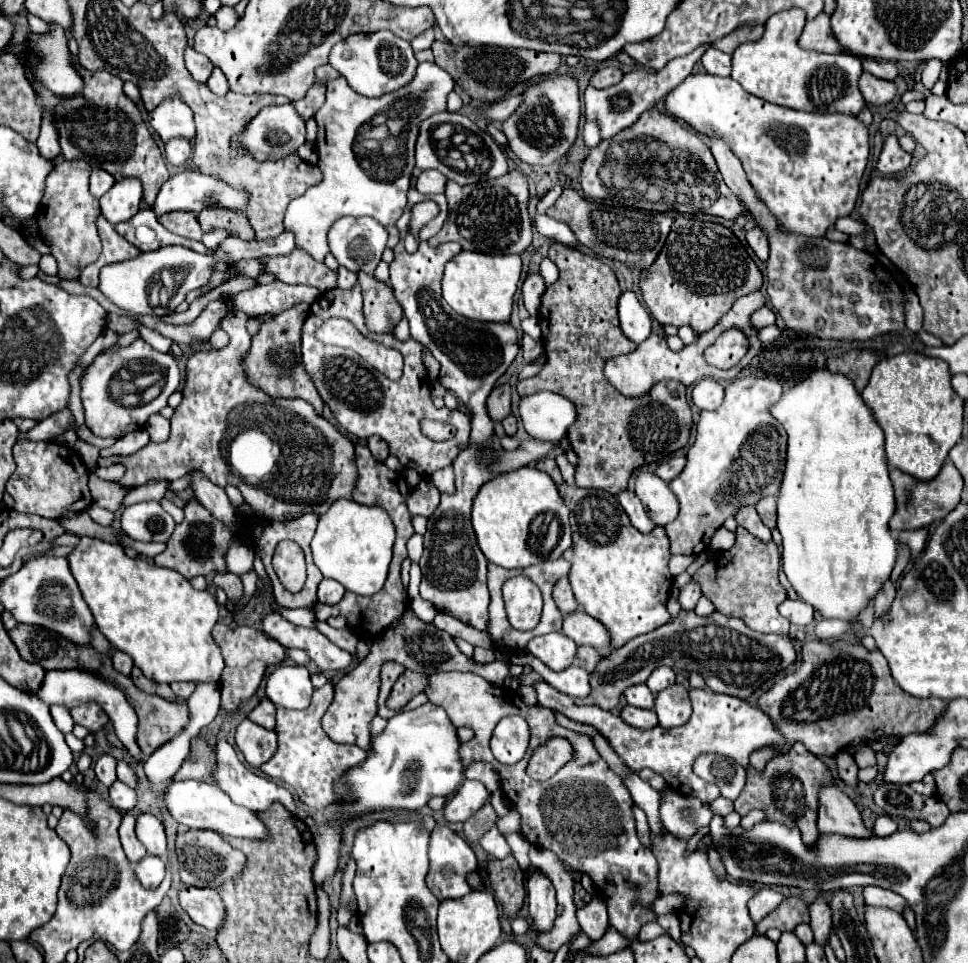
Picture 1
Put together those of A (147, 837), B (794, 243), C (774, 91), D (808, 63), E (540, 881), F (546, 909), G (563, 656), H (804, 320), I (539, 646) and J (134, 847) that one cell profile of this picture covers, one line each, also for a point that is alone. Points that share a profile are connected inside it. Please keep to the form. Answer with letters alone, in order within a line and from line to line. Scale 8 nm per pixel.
A
B H
C D
E F
G I
J

